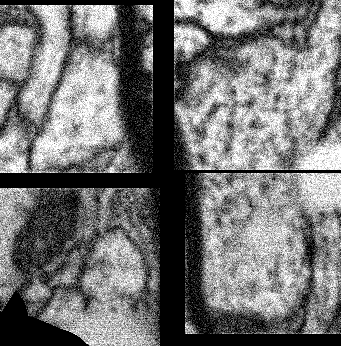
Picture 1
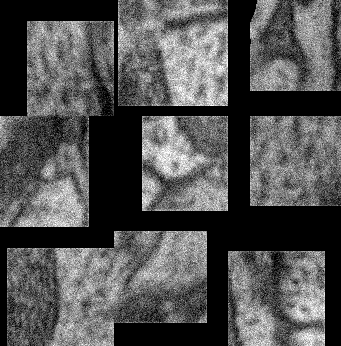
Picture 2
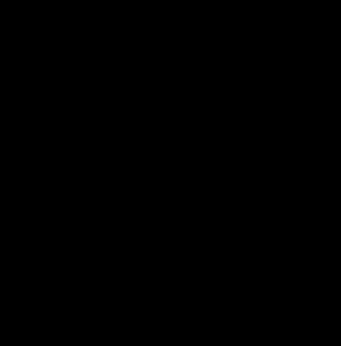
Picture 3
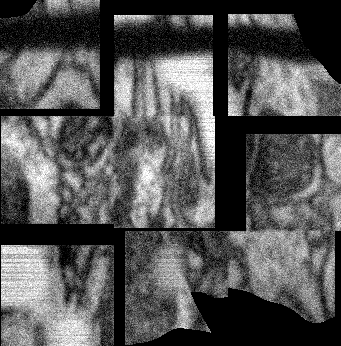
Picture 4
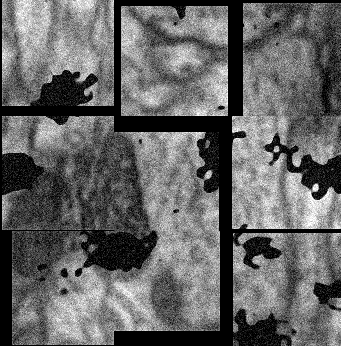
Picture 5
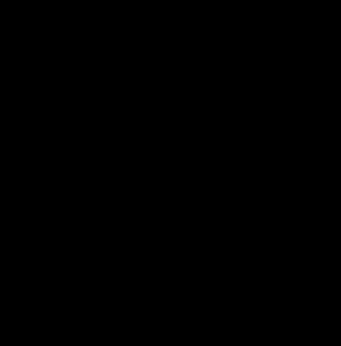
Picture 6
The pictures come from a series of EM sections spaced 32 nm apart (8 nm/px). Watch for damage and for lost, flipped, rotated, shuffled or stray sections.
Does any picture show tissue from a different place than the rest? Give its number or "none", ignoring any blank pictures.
4

